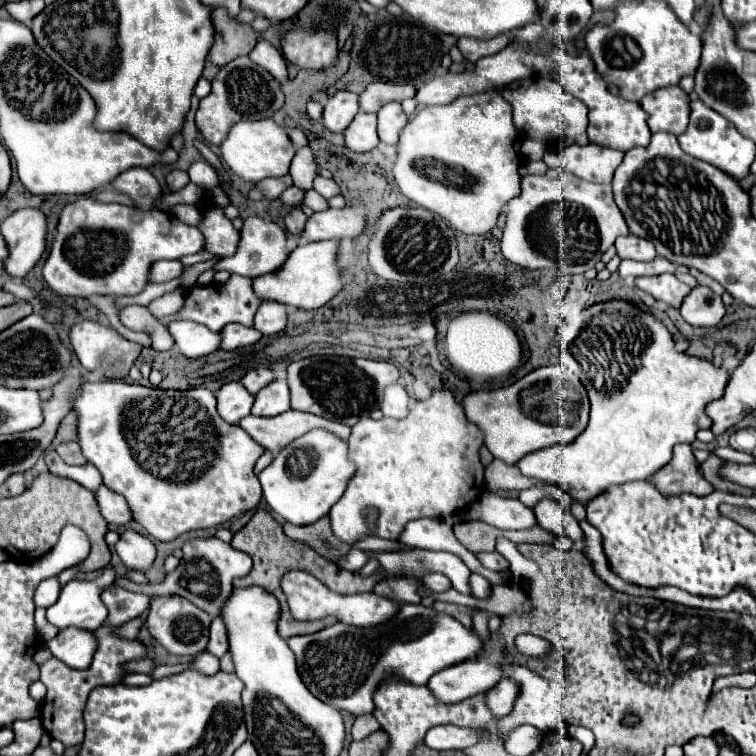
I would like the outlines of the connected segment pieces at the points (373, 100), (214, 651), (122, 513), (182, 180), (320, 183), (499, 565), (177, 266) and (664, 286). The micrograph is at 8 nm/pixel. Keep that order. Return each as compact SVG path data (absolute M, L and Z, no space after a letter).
M375 81L377 85L367 85L365 91L359 95L359 109L363 113L377 113L383 105L391 101L405 101L415 95L413 85L395 85L385 81Z
M219 617L213 619L213 623L211 623L211 635L209 635L207 651L215 657L221 657L227 653L227 633L225 633L223 621Z
M101 485L95 491L95 501L97 501L99 511L107 523L127 525L131 521L131 511L129 511L125 499L119 493L107 489L105 485Z
M171 171L171 173L167 175L167 187L169 187L169 191L179 191L179 189L183 189L187 183L189 183L187 171Z
M321 175L315 177L313 189L315 189L321 197L325 197L325 199L329 199L329 197L333 197L333 195L339 193L339 187L335 185L335 181L333 181L333 179L325 179L325 177L321 177Z
M493 551L493 553L479 553L479 561L481 561L483 567L493 569L493 571L505 571L509 567L507 559L503 555L499 555L497 551Z
M157 261L151 267L151 281L171 281L177 279L183 271L181 261Z
M659 275L659 277L639 277L637 287L649 295L653 295L657 301L663 301L675 309L681 307L683 299L691 293L691 287L681 283L675 275Z

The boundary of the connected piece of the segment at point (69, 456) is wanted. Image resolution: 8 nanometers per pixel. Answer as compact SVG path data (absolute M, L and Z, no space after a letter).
M77 441L61 443L61 445L57 447L57 453L59 453L59 457L63 457L63 461L65 461L67 465L85 465L85 463L87 463L87 461L83 459L83 455L81 455L81 449L79 449Z

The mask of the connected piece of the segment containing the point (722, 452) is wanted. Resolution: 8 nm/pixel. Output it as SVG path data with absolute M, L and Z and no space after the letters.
M717 447L711 453L717 455L719 459L723 459L723 461L735 461L735 463L753 463L755 461L751 455L743 455L739 451L731 449L731 447Z

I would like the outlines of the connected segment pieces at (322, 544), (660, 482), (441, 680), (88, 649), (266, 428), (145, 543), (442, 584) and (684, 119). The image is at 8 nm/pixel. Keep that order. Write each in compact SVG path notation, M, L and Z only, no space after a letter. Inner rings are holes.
M321 517L319 521L311 523L311 525L303 525L303 527L285 523L285 531L287 531L287 537L313 547L319 555L327 555L327 553L345 555L351 549L347 543L339 541L333 535L333 531L331 531L331 519L329 517ZM327 547L331 547L335 551L327 551Z
M675 445L671 461L647 477L647 483L655 485L663 497L675 497L679 493L691 493L697 497L711 495L713 487L699 475L697 467L689 445Z
M485 649L479 659L465 661L435 673L427 681L427 687L431 689L433 697L445 705L453 705L467 697L485 693L499 683L503 679L501 665L509 665L509 661L505 661L499 649Z
M69 627L59 631L57 637L47 643L47 647L59 661L69 665L71 669L87 669L97 645L91 631Z
M285 411L275 417L255 417L247 415L237 423L243 431L247 431L259 445L263 445L267 451L281 451L285 445L295 441L297 437L305 435L307 431L321 427L327 429L341 439L349 439L351 429L347 425L341 425L337 421L327 421L319 415L313 413L303 413L303 411Z
M125 529L119 535L119 541L115 543L115 551L121 557L121 561L127 565L127 569L135 569L135 571L149 569L155 559L153 543L145 535L133 529Z
M429 573L429 575L427 575L427 581L423 581L423 585L425 585L427 589L431 589L433 593L451 589L451 581L449 581L445 575L441 575L441 573Z
M679 87L655 89L655 93L647 93L641 101L643 111L647 113L647 125L651 133L665 131L673 135L681 135L689 123L689 97Z

